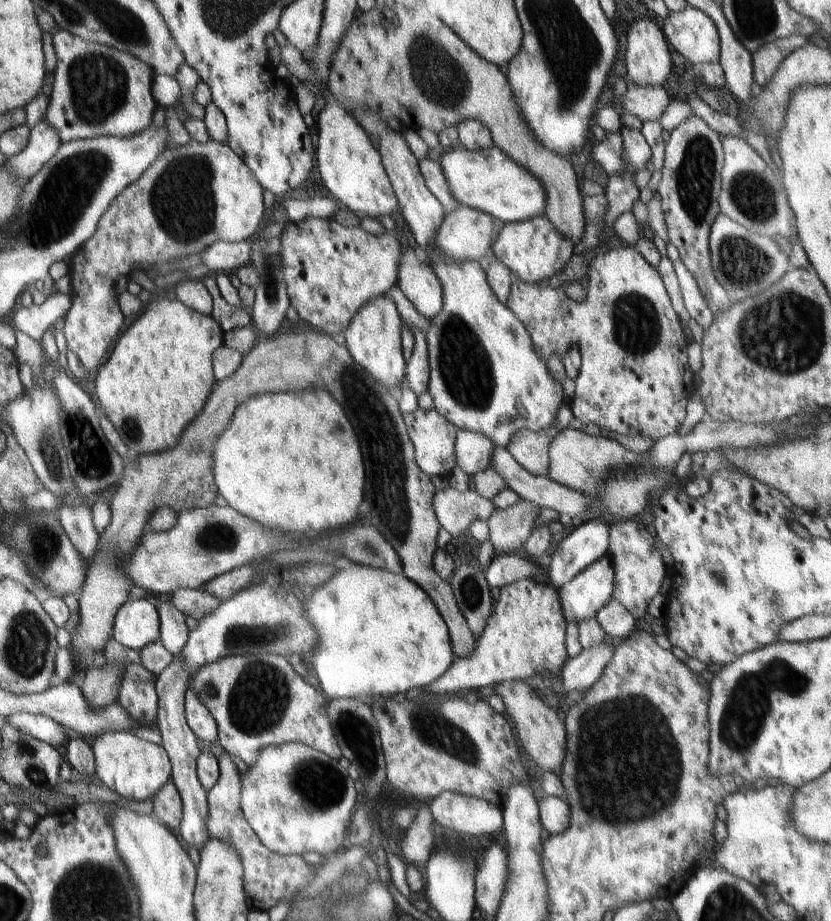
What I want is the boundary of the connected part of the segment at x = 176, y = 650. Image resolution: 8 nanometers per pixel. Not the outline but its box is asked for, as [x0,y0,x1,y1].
[157,602,189,656]

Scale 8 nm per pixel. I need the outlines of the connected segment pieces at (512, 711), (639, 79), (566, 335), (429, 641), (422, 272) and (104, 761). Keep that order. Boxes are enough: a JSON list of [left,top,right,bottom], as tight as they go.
[[494,681,568,775],[626,20,672,87],[505,246,697,441],[304,562,456,700],[396,247,444,319],[92,732,171,801]]

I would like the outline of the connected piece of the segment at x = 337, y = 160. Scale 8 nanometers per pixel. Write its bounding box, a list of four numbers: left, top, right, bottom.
[316,103,398,220]

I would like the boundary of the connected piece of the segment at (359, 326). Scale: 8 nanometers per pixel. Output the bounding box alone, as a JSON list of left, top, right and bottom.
[344,296,406,402]

